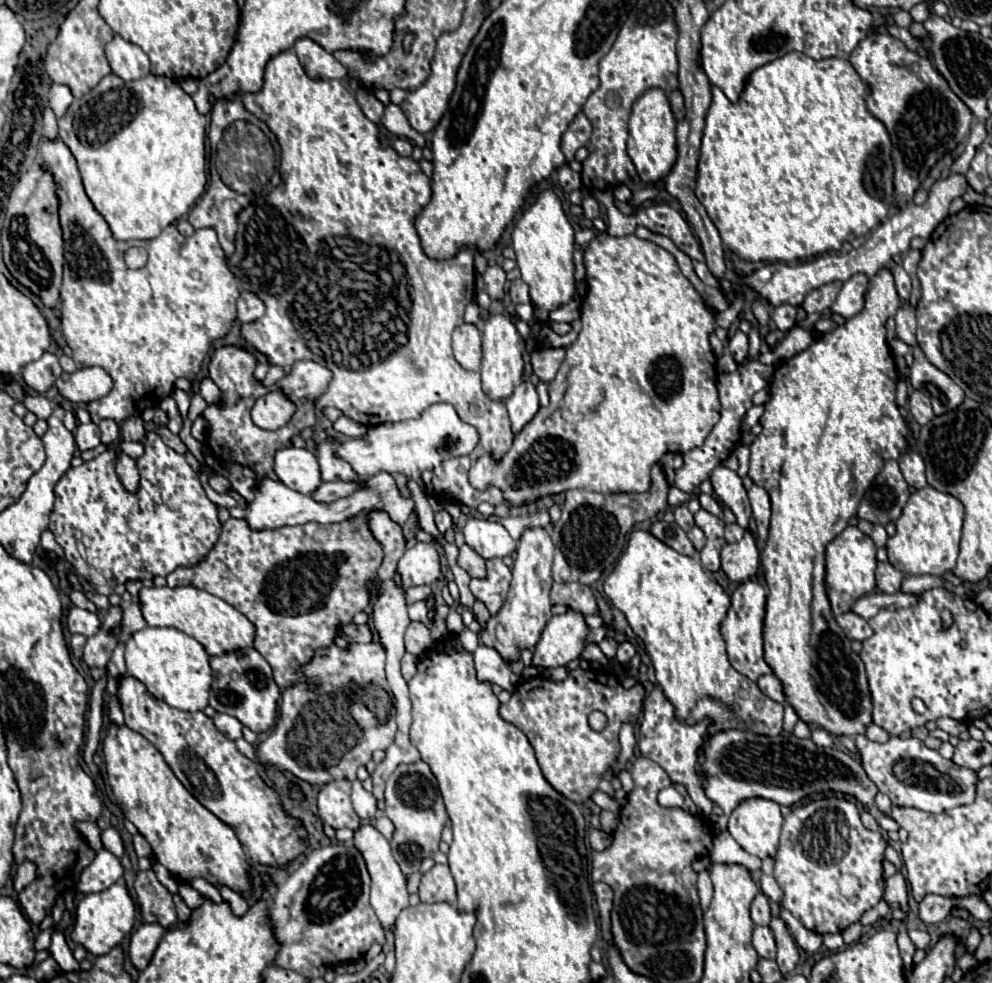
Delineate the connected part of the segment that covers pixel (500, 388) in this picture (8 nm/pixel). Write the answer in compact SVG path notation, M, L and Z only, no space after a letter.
M492 315L486 321L484 333L482 333L482 389L492 401L504 401L512 395L514 387L522 381L524 361L522 361L524 341L518 335L514 323L506 315Z

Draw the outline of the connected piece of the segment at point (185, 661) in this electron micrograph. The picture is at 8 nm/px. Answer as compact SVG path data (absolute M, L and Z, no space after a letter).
M148 625L126 641L128 675L140 679L156 699L182 711L202 711L208 705L212 685L212 669L208 661L210 655L196 639L170 627L158 629Z

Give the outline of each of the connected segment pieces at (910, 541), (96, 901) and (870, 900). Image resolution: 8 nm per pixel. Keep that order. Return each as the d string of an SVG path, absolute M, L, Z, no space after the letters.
M930 485L914 491L896 519L896 533L886 543L890 565L904 575L944 575L952 571L958 557L962 519L964 507L956 497L936 491Z
M114 883L114 887L108 887L106 891L100 893L88 893L78 901L72 939L74 943L84 945L90 951L90 955L104 955L124 941L124 937L132 931L134 921L136 921L134 899L130 897L124 885Z
M824 797L808 801L792 809L784 819L780 847L774 857L774 879L784 891L782 907L786 907L796 919L804 923L806 929L814 933L840 933L848 925L860 921L860 917L878 905L884 895L884 877L882 877L882 859L884 859L886 841L880 831L868 831L854 803L842 797Z

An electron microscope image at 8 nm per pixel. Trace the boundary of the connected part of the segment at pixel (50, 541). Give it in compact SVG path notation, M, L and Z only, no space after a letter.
M46 529L46 531L42 533L42 541L40 541L40 545L42 545L46 551L50 551L50 553L62 557L62 547L56 543L56 539L54 539L54 535L52 535L50 529Z

